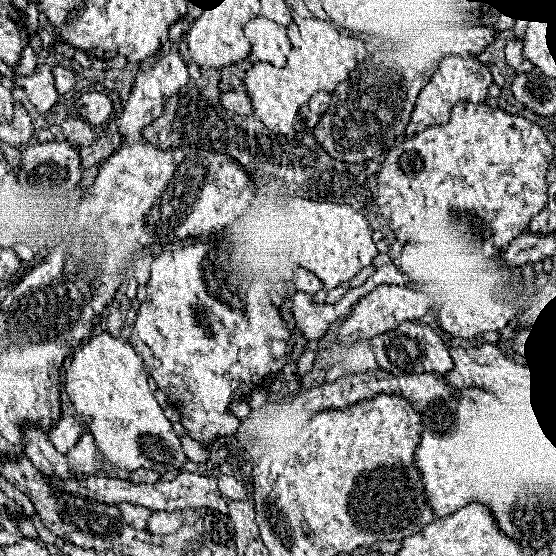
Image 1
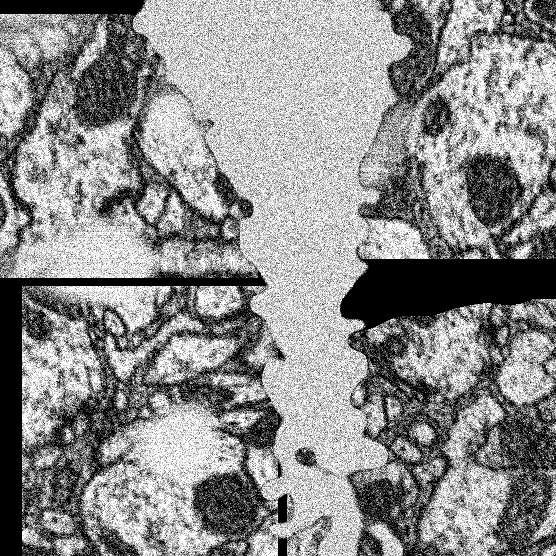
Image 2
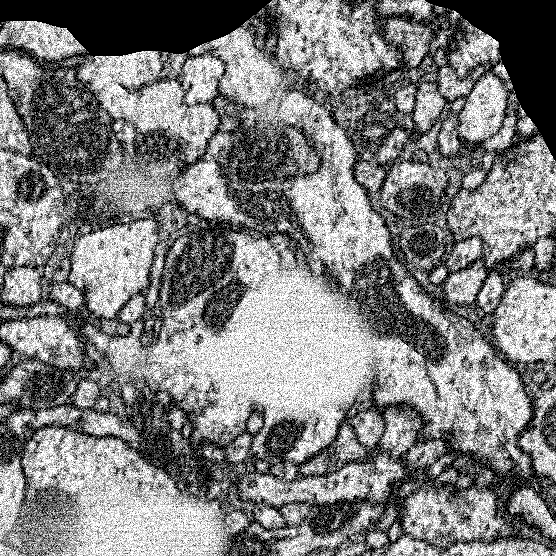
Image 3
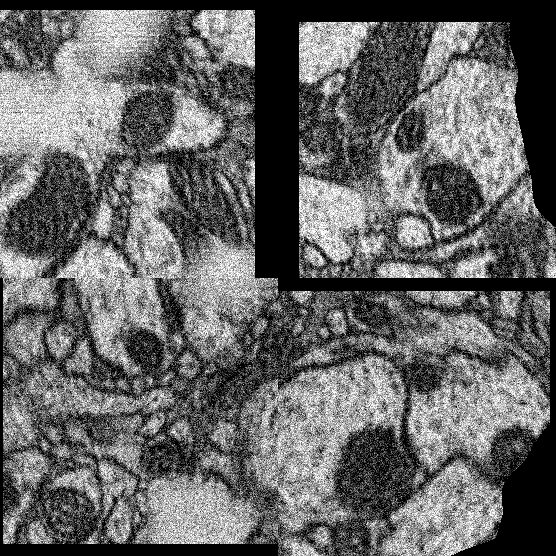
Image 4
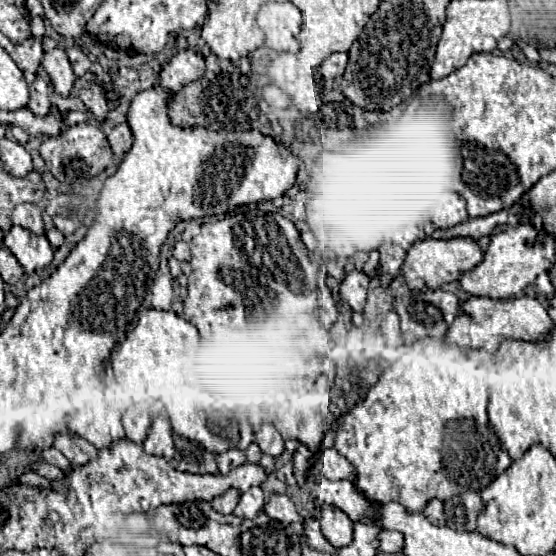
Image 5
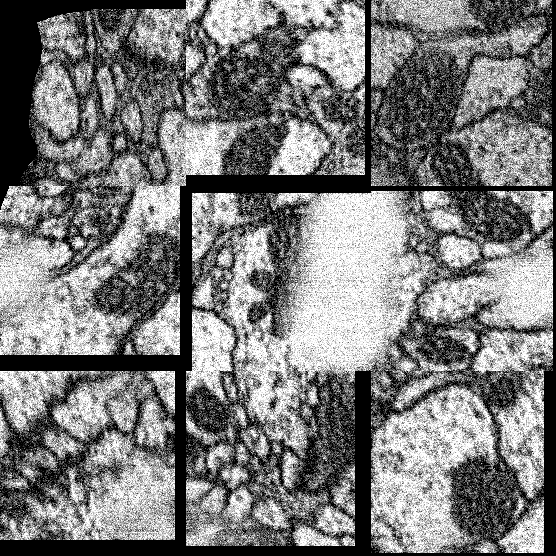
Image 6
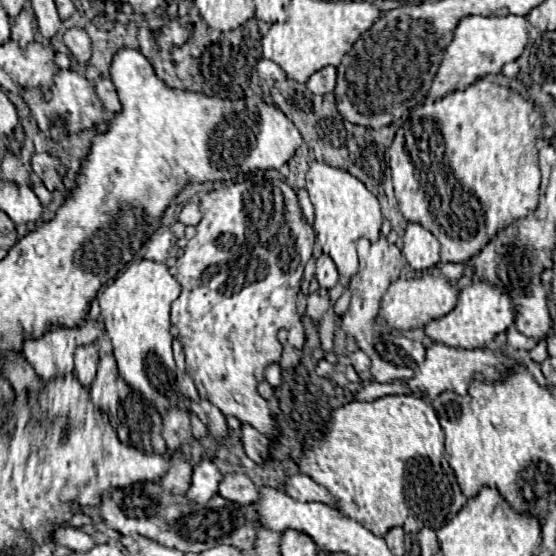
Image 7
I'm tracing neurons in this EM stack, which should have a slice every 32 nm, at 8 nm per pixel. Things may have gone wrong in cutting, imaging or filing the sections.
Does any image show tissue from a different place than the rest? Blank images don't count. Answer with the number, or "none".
none

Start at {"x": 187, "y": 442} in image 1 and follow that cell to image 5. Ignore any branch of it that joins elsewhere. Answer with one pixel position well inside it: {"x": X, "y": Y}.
{"x": 269, "y": 441}

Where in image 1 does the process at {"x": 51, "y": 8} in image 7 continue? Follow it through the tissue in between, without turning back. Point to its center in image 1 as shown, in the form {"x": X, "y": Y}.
{"x": 40, "y": 88}

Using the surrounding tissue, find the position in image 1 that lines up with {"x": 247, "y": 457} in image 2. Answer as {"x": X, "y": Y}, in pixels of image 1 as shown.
{"x": 422, "y": 444}

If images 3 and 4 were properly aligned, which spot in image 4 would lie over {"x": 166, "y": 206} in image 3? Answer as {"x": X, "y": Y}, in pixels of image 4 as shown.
{"x": 232, "y": 144}

